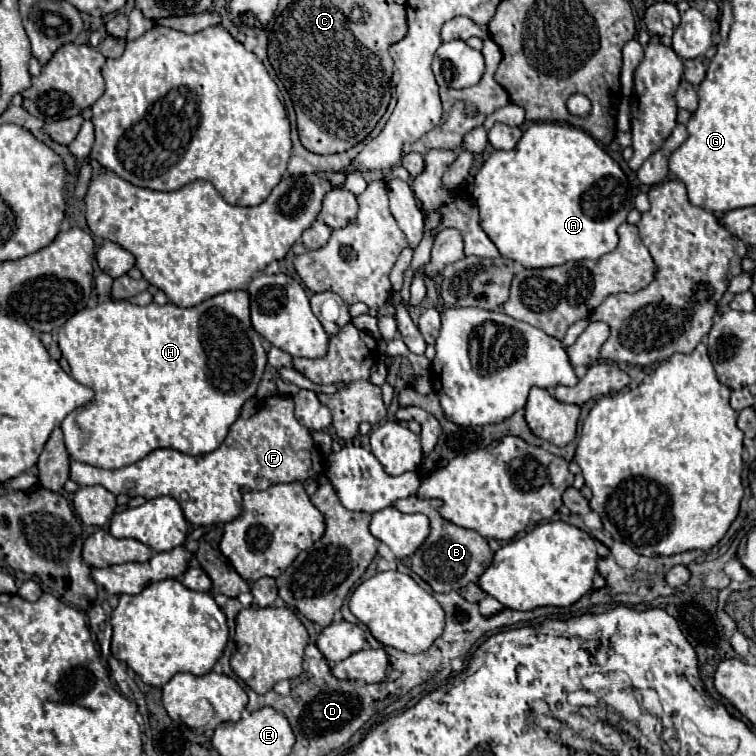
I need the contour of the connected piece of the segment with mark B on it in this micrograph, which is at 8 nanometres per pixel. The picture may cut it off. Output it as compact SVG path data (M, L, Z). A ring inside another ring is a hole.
M410 496L406 500L398 500L394 506L400 512L408 512L408 514L410 512L422 512L430 518L430 536L428 536L428 540L424 540L424 544L412 556L406 556L402 562L412 572L416 572L424 582L428 582L434 592L460 590L466 584L476 582L478 576L492 564L494 554L492 554L486 538L482 538L474 530L460 528L460 526L448 522L446 518L442 518L442 514L440 514L442 500L422 500L418 496Z

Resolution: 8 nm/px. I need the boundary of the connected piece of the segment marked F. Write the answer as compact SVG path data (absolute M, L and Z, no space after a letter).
M270 396L270 400L272 400L272 406L264 404L264 408L260 408L260 412L256 412L252 418L238 418L232 424L224 444L210 454L188 456L188 454L182 454L176 450L154 450L148 456L144 456L142 460L138 460L136 464L124 466L118 470L104 470L104 468L96 468L96 466L72 460L70 462L70 478L78 486L100 484L108 492L112 492L114 496L126 494L130 498L142 496L146 500L158 498L158 496L172 496L174 500L180 502L186 520L196 526L230 522L242 512L242 494L244 492L266 490L268 486L274 486L278 482L294 482L294 480L306 482L306 480L312 480L312 476L316 476L318 472L324 472L322 456L320 456L320 468L318 468L318 450L316 450L316 444L310 436L310 430L294 418L292 398L290 396Z

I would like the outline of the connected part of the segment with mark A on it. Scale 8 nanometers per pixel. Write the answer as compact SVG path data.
M540 122L540 124L532 124L522 140L516 144L516 148L512 150L496 150L490 154L490 158L484 162L482 170L476 174L474 178L474 190L472 190L472 200L476 204L476 208L480 210L480 226L484 228L484 232L490 236L490 240L496 244L498 252L514 262L520 262L524 268L550 268L550 266L560 266L566 264L570 260L582 260L582 258L600 258L608 252L612 252L618 244L618 226L622 222L626 222L626 214L634 208L634 196L632 190L628 186L628 178L622 172L622 168L594 142L594 138L590 134L586 134L580 128L574 126L564 126L564 124L548 124L548 122Z

